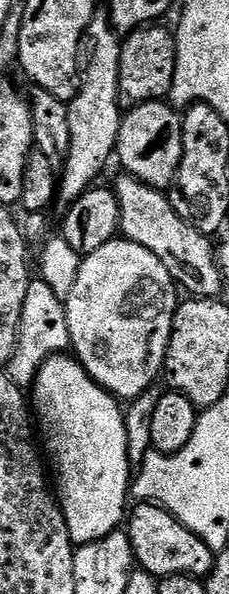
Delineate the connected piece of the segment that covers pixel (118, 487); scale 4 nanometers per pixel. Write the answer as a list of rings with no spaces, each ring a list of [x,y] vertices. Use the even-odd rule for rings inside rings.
[[[70,355],[49,357],[40,367],[32,386],[32,413],[40,430],[45,456],[52,469],[54,464],[54,469],[58,472],[56,496],[62,507],[68,535],[75,546],[104,539],[121,526],[118,525],[121,521],[123,524],[128,513],[126,497],[128,501],[132,489],[132,466],[128,456],[126,414],[123,406],[118,405],[121,405],[119,398],[104,386],[97,385],[83,365]]]

